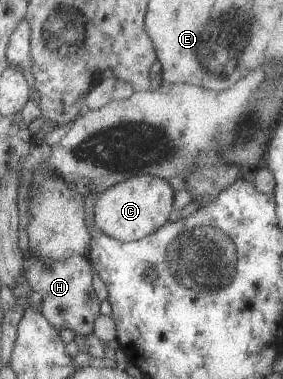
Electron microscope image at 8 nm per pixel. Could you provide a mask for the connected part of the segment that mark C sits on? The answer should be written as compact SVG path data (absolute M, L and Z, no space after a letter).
M139 175L114 184L109 190L99 194L94 203L95 226L111 238L129 242L142 239L153 234L168 222L173 212L173 200L176 190L167 180L151 176Z

